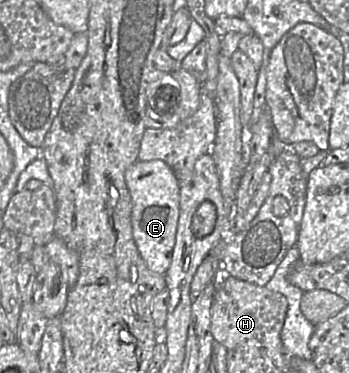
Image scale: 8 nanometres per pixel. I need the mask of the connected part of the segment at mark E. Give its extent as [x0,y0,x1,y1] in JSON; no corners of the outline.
[125,160,180,274]

